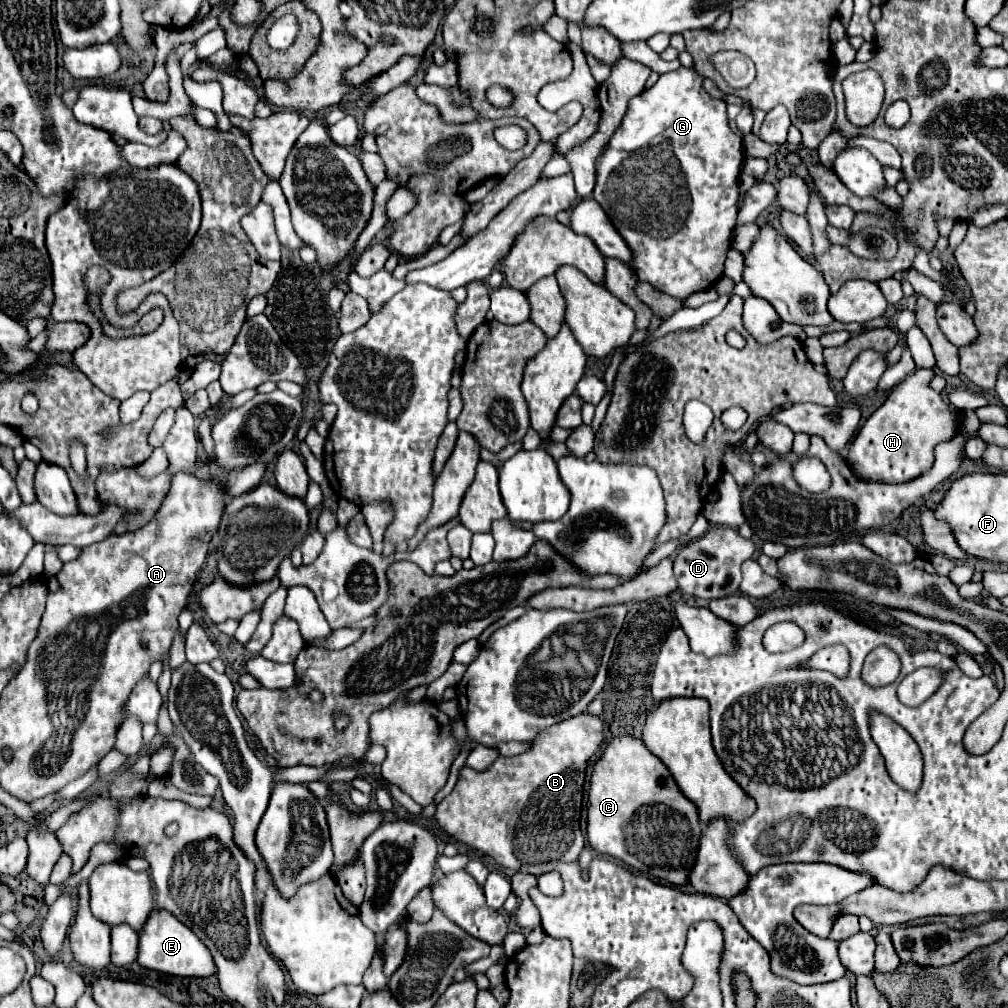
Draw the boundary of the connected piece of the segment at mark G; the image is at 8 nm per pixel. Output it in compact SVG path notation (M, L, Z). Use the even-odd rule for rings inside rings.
M680 66L674 72L666 72L658 78L658 82L644 90L642 94L638 94L634 100L630 100L630 108L620 124L620 128L616 130L616 134L612 136L612 140L608 142L608 146L604 148L604 152L598 158L598 178L596 178L596 188L592 192L592 198L604 208L604 212L610 216L612 224L616 226L616 230L622 234L622 238L628 242L628 246L634 252L634 270L638 274L638 280L642 282L650 282L654 288L676 296L676 298L688 298L694 292L700 292L704 288L710 288L724 270L724 260L726 260L726 250L732 238L732 230L734 230L734 222L736 222L736 202L740 198L740 188L738 188L738 176L740 176L740 166L744 160L744 152L742 152L742 136L734 134L728 126L728 116L726 116L726 102L716 100L712 96L708 96L708 92L702 86L704 78L696 72L696 68L684 68Z

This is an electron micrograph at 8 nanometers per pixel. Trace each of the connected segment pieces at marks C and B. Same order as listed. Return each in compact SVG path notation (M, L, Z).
M630 736L614 738L600 760L594 764L590 794L588 794L588 842L600 854L610 854L638 872L648 872L648 876L682 886L696 864L698 844L702 836L702 826L698 810L692 800L688 800L678 784L674 782L668 768L654 754L648 752L642 740Z
M582 714L566 722L558 722L542 730L532 746L518 756L498 756L496 762L482 772L472 768L462 768L460 778L450 796L446 796L436 810L438 824L456 840L468 844L470 848L482 850L492 856L500 866L512 868L516 872L528 872L534 876L556 870L560 862L576 862L582 848L584 836L580 832L580 814L582 814L582 796L588 762L602 748L604 742L604 722L600 716Z

